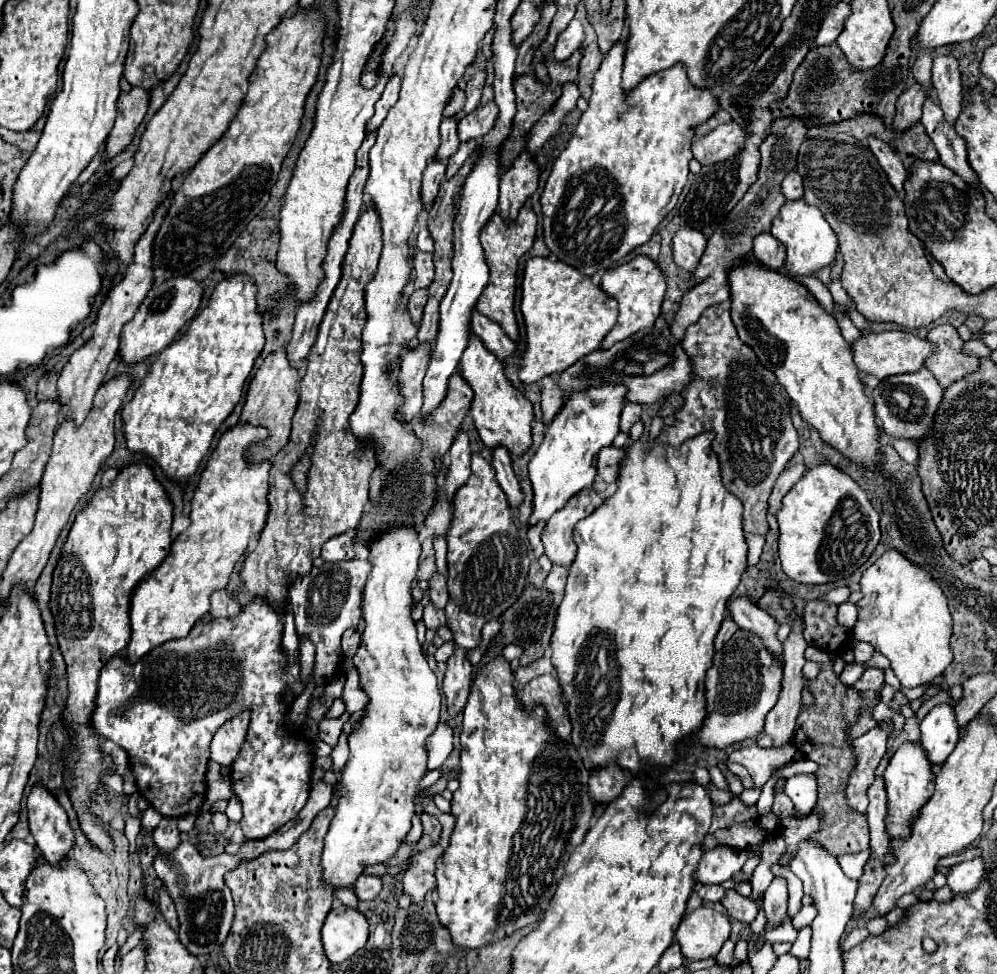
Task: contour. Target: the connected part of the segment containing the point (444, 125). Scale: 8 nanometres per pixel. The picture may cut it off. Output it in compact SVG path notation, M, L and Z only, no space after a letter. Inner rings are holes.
M445 118L441 122L441 144L439 144L439 152L437 152L437 160L447 160L459 146L459 138L457 138L457 122L453 118Z

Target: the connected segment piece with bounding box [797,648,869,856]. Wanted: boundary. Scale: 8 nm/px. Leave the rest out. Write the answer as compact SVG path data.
M807 648L805 658L821 664L819 676L815 680L807 682L807 688L813 694L815 702L813 702L813 706L803 708L797 718L797 730L801 730L805 734L805 742L797 744L797 750L805 752L805 754L809 750L809 760L819 764L819 768L815 772L819 798L817 798L813 814L821 816L821 826L815 834L809 836L809 840L817 840L817 844L821 844L821 848L831 852L833 856L869 850L867 816L849 810L845 804L845 794L843 794L849 774L853 770L853 758L855 758L855 754L851 750L851 742L845 736L847 736L847 730L857 722L859 706L863 706L863 700L857 690L843 686L839 677L833 674L831 658L827 652L823 652L823 650L815 652L813 648Z

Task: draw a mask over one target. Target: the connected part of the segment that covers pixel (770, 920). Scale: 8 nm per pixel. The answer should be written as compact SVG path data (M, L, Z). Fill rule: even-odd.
M775 878L763 896L763 910L767 916L767 928L775 928L787 916L787 882Z

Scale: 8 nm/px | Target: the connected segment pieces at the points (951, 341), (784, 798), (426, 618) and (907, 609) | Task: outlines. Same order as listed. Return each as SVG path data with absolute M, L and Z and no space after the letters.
M935 326L927 340L935 342L935 354L925 360L925 368L933 372L943 388L979 368L979 358L963 352L963 340L953 326Z
M779 792L779 794L775 794L775 804L773 804L773 814L777 816L777 818L787 818L787 816L791 816L791 810L793 810L793 802L789 800L789 796L785 794L785 792Z
M427 602L423 606L423 622L425 622L427 630L437 630L437 626L445 624L445 612L437 610L431 602Z
M891 550L863 572L861 592L863 600L857 602L859 616L853 626L853 636L869 642L889 658L891 670L903 688L929 684L941 676L953 660L949 648L953 620L939 584L923 568L911 564L897 550Z

